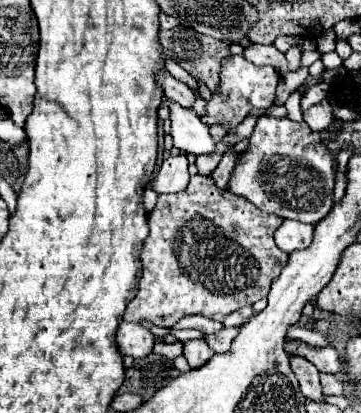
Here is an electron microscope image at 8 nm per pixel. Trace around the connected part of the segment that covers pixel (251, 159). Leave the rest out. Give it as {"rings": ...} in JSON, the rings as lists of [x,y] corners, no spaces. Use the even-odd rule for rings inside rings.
{"rings":[[[262,116],[254,126],[248,148],[238,156],[228,182],[228,192],[232,192],[234,196],[242,196],[266,214],[294,218],[306,224],[320,222],[334,204],[336,160],[324,144],[324,140],[330,140],[334,130],[334,124],[320,132],[314,132],[306,122]],[[262,170],[266,170],[266,174],[262,174]],[[288,172],[294,172],[290,182],[286,182]],[[266,186],[272,188],[266,190]]]}

